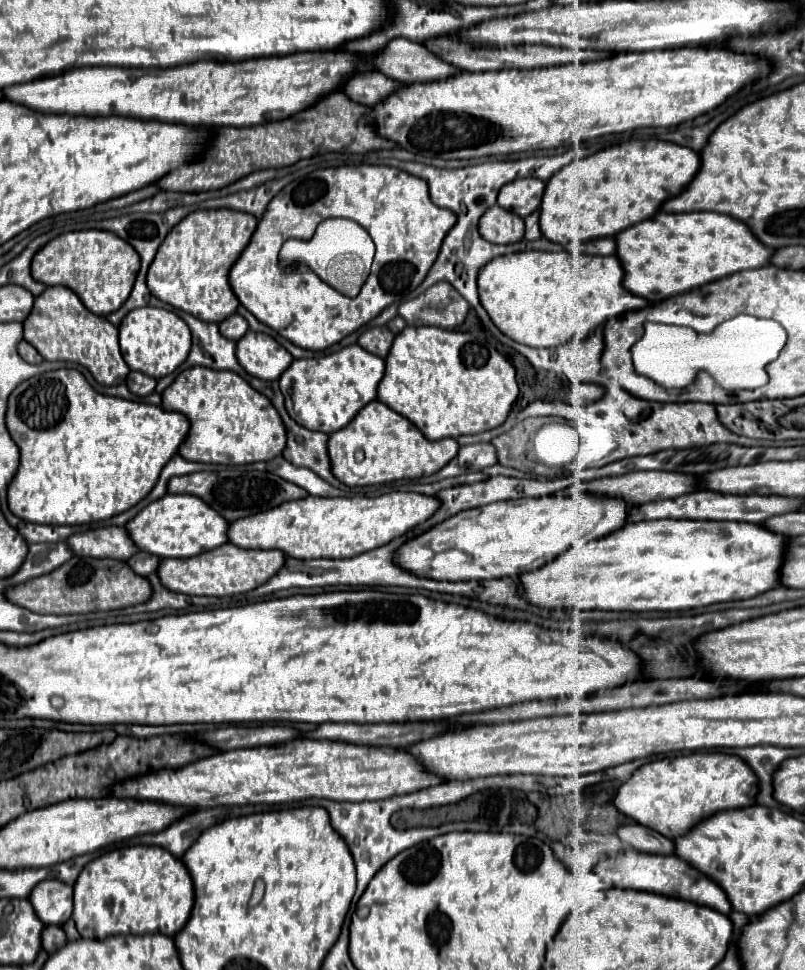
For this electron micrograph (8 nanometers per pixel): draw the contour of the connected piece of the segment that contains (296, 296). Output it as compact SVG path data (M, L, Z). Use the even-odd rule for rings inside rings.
M342 165L342 167L316 169L306 177L296 179L286 187L282 187L280 193L274 197L274 201L268 203L250 243L232 265L228 273L228 281L234 295L258 321L278 331L284 339L292 341L302 349L322 351L338 343L346 335L354 333L362 325L366 325L370 319L380 315L388 305L406 297L408 291L414 291L424 281L430 265L434 263L434 257L438 255L438 245L442 245L442 237L446 237L446 229L450 229L450 225L454 225L454 213L450 213L448 209L436 207L430 201L426 181L406 171L400 171L396 167L386 167L386 165ZM330 217L344 217L344 219L356 221L370 233L370 237L376 243L372 273L368 275L366 283L362 285L360 293L354 299L344 297L342 293L330 289L330 285L326 285L306 269L284 271L278 265L278 251L286 239L292 239L292 237L310 239L318 223Z

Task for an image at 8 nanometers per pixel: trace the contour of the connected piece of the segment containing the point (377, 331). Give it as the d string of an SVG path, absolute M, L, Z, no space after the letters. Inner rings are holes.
M372 327L360 335L358 345L384 359L392 347L392 341L394 341L394 335L390 333L388 327Z

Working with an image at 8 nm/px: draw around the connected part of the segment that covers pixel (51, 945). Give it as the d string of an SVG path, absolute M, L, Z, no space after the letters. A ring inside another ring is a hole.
M46 925L42 929L42 949L46 953L54 953L54 949L60 949L66 943L66 935L58 925Z

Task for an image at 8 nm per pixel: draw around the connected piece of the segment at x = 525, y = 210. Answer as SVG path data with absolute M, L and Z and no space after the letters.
M526 177L526 179L516 179L506 183L500 193L498 193L498 205L518 213L520 217L530 215L540 207L540 199L544 193L544 181Z

